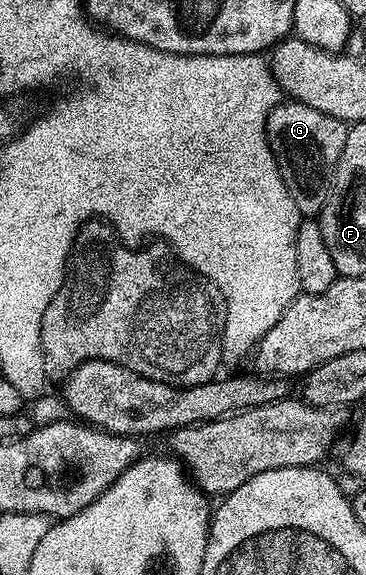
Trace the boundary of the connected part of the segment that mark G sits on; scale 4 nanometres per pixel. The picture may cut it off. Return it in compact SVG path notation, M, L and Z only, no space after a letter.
M284 100L270 112L266 132L278 172L282 172L282 180L301 215L319 215L332 192L336 165L340 163L342 148L346 148L348 126L334 116L326 116L326 112L318 112L318 108L310 108L295 100Z

